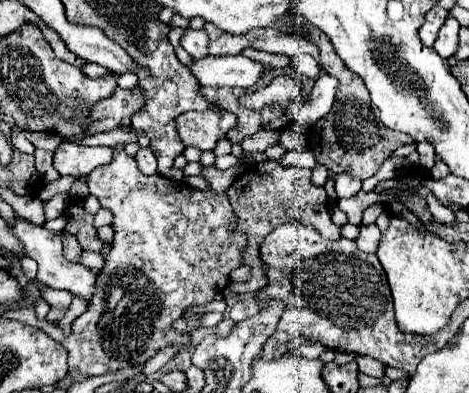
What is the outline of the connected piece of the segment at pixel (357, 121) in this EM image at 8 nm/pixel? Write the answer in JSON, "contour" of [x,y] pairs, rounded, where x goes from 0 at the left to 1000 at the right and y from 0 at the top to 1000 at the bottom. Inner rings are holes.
{"contour":[[[655,64],[642,79],[663,84],[663,104],[684,130],[684,160],[689,160],[693,181],[701,191],[719,196],[727,211],[714,262],[710,262],[710,277],[659,328],[659,374],[672,394],[676,415],[693,420],[701,435],[740,440],[757,455],[778,461],[778,455],[787,455],[787,430],[808,430],[817,420],[817,410],[846,374],[859,374],[859,369],[872,369],[885,359],[872,344],[846,338],[812,313],[808,282],[804,282],[804,272],[795,272],[795,257],[787,252],[787,232],[783,232],[774,201],[761,186],[744,181],[744,170],[736,170],[731,150],[714,135],[701,94],[689,89],[689,79],[680,79],[667,64]]]}

